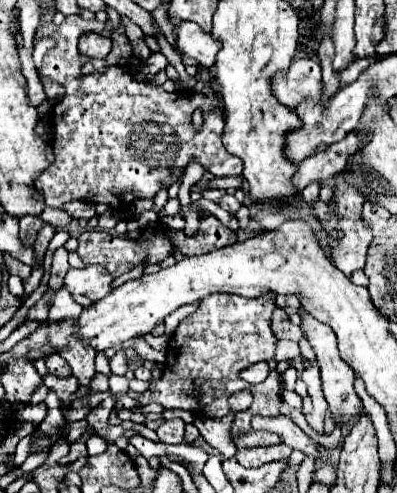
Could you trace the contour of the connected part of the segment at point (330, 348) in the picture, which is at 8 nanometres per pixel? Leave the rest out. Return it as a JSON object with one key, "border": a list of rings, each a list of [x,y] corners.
{"border":[[[299,313],[299,315],[301,315],[301,331],[303,331],[303,337],[305,337],[305,339],[309,341],[309,345],[313,347],[315,357],[317,357],[317,363],[319,363],[319,369],[321,369],[323,393],[325,393],[325,399],[327,399],[327,403],[329,403],[329,411],[333,413],[335,423],[341,425],[341,423],[345,423],[351,415],[357,415],[359,409],[363,407],[359,395],[357,395],[355,389],[353,389],[355,373],[353,373],[353,369],[339,357],[335,333],[331,331],[331,327],[327,327],[327,325],[321,323],[321,321],[317,321],[311,313]]]}

